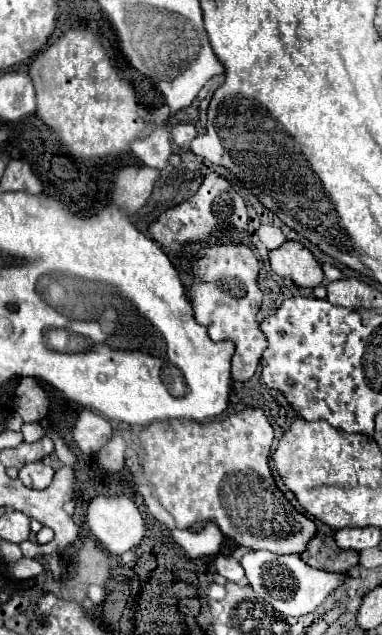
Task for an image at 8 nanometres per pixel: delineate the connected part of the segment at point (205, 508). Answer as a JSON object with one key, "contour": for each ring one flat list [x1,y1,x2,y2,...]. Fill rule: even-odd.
{"contour":[[242,409,224,421,194,423,190,419,168,419,150,423,140,431,140,443,144,447,144,479,154,485,154,493,162,507,174,517,178,529,188,529,194,523,212,521,226,537,232,537,238,545,252,551,272,551,276,555,302,553,308,541,316,535,316,525,302,513,298,513,288,499,276,489,268,455,274,439,270,421,260,409]]}

